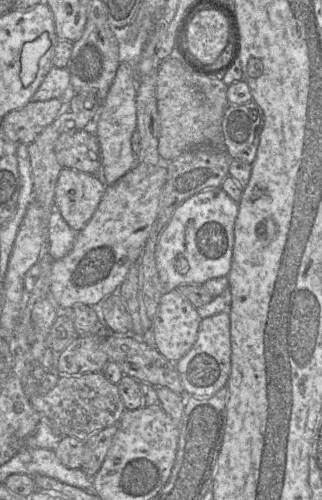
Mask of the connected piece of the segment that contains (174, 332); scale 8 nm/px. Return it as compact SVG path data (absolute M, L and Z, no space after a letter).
M178 289L164 291L152 319L152 343L169 361L176 363L194 345L201 317Z

